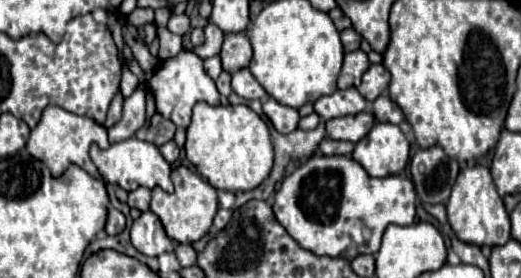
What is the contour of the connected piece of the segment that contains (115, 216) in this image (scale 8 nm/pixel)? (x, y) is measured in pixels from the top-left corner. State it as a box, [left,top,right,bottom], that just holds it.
[105,208,125,236]

